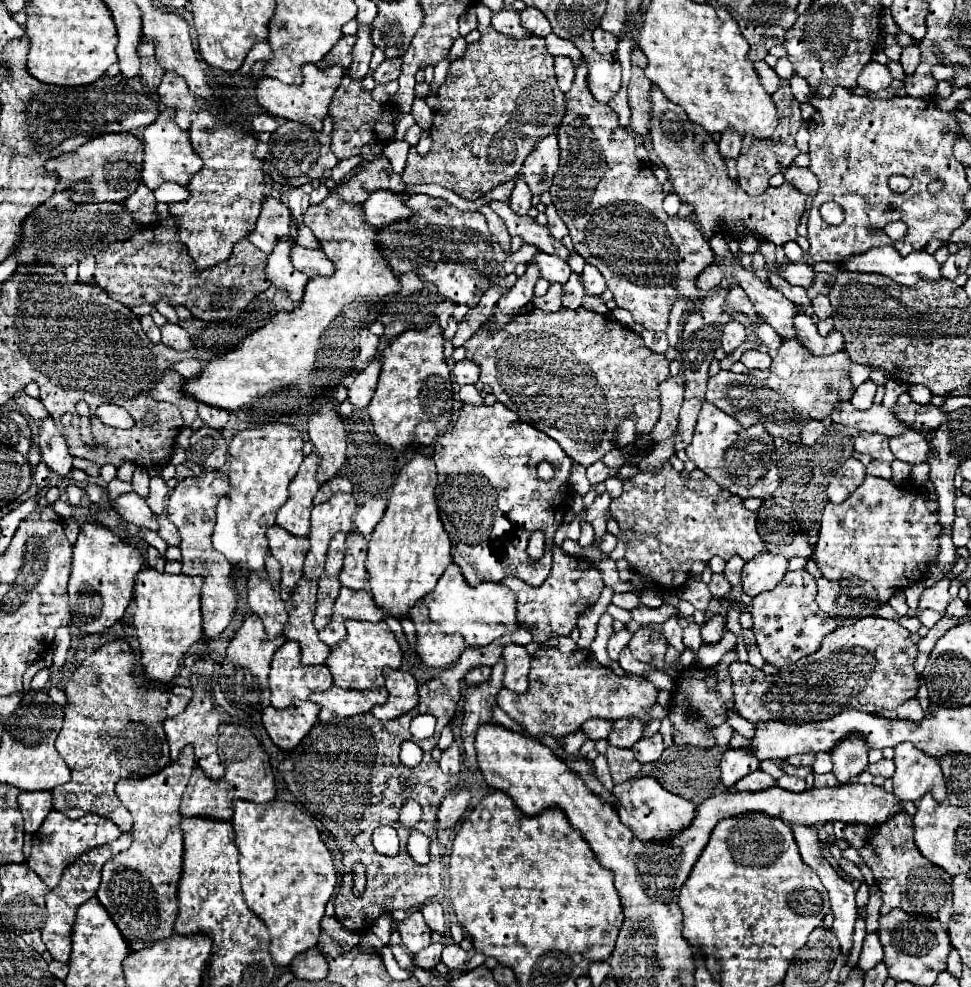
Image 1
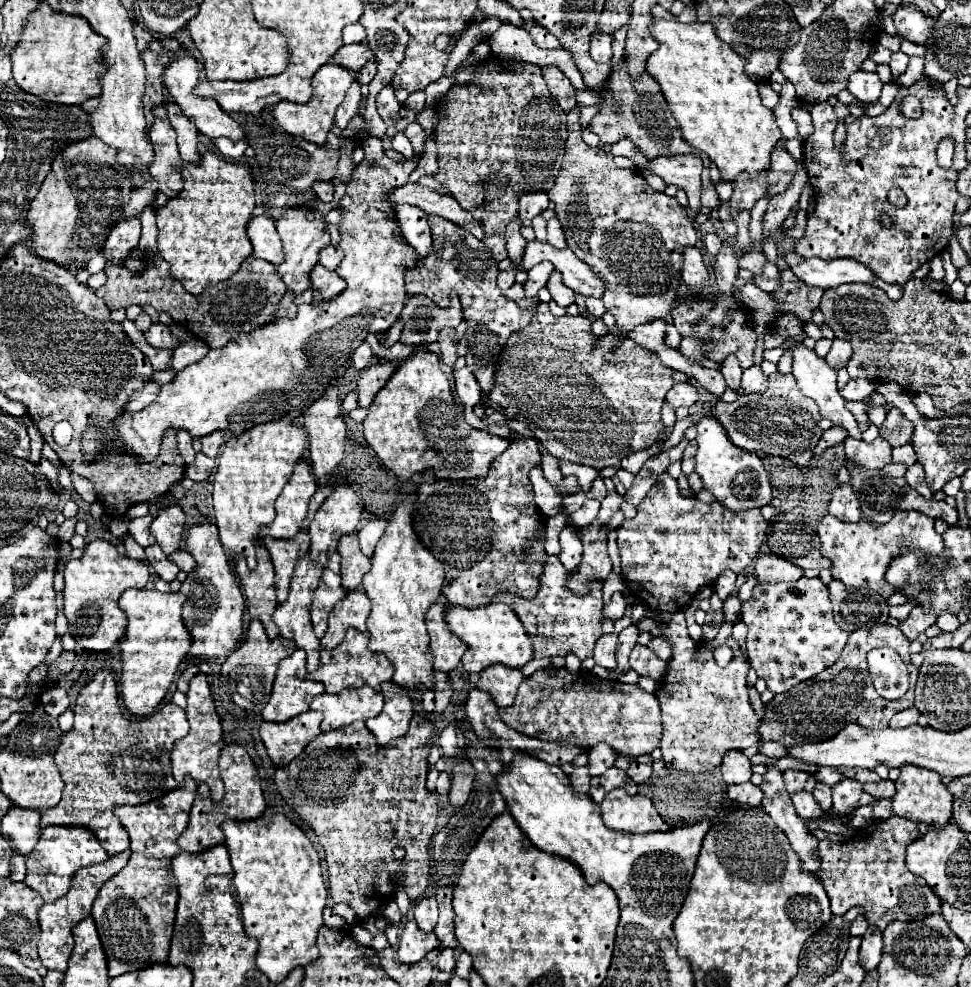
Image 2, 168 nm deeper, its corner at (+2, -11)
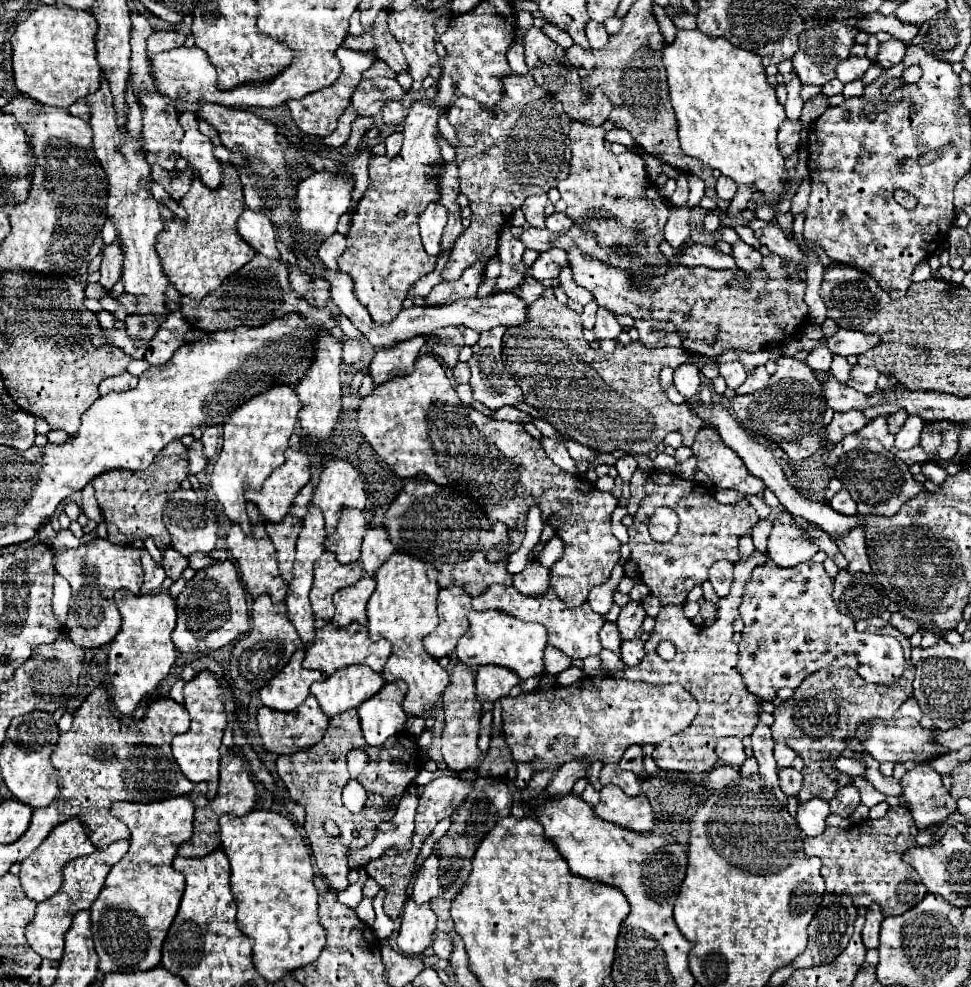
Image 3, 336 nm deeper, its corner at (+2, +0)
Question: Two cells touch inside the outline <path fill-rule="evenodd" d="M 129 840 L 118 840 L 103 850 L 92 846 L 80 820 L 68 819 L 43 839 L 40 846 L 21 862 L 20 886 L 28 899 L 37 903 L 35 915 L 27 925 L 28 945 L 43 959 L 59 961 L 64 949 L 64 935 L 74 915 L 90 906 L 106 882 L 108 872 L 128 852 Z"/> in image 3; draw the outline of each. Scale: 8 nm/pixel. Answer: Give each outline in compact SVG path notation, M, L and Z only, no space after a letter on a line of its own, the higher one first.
M71 818L64 823L60 823L60 825L56 825L54 830L43 839L40 846L21 862L19 879L26 897L36 903L51 898L60 890L62 885L62 868L73 859L90 855L94 851L96 851L96 848L92 846L92 842L89 842L79 819Z
M129 840L114 841L109 847L103 850L96 848L94 853L73 859L62 868L63 882L60 890L44 902L37 903L35 915L26 927L27 943L35 953L43 959L60 962L64 949L64 935L72 925L74 915L83 910L90 910L90 906L105 885L108 872L126 855L129 846Z

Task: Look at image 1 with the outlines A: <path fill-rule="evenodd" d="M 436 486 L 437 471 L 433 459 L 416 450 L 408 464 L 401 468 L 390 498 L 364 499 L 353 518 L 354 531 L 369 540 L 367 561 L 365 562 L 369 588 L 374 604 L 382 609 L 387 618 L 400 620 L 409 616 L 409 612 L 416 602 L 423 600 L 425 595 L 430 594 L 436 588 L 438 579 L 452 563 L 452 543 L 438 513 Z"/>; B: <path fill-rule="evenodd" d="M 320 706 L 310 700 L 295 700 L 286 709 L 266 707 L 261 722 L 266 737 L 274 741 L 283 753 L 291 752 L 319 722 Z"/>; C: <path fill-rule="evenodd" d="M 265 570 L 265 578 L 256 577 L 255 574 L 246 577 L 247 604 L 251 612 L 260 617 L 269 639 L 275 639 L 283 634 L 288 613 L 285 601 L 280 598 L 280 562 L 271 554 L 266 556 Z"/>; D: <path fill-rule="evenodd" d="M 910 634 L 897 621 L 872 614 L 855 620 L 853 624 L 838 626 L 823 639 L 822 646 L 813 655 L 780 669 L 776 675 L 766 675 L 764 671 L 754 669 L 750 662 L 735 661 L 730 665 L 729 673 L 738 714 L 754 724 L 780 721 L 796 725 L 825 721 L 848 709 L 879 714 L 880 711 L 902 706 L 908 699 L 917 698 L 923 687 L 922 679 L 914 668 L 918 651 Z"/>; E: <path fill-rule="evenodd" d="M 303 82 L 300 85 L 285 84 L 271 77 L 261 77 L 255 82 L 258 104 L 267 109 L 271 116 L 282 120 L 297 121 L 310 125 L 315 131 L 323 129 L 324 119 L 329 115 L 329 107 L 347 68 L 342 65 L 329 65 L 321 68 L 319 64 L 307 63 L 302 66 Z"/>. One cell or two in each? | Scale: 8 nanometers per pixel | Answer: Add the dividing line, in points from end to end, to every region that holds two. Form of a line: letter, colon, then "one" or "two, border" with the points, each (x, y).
A: two, border (387, 499), (386, 508), (368, 539)
B: one
C: one
D: one
E: one

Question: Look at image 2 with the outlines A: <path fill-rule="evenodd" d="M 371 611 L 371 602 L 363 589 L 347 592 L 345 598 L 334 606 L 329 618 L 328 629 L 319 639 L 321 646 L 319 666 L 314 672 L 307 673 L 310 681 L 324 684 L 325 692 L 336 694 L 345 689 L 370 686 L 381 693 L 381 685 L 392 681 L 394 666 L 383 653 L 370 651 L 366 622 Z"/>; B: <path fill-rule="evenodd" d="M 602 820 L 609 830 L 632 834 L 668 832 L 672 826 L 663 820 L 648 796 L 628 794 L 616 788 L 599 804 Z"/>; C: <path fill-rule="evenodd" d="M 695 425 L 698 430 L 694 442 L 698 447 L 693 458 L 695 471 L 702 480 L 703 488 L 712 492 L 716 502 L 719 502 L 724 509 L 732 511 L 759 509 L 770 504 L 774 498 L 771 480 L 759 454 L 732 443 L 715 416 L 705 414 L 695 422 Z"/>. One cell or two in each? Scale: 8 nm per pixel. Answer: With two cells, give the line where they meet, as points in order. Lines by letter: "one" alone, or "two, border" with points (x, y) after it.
A: two, border (367, 636), (355, 628), (349, 628), (337, 645), (331, 649), (321, 649)
B: one
C: one

